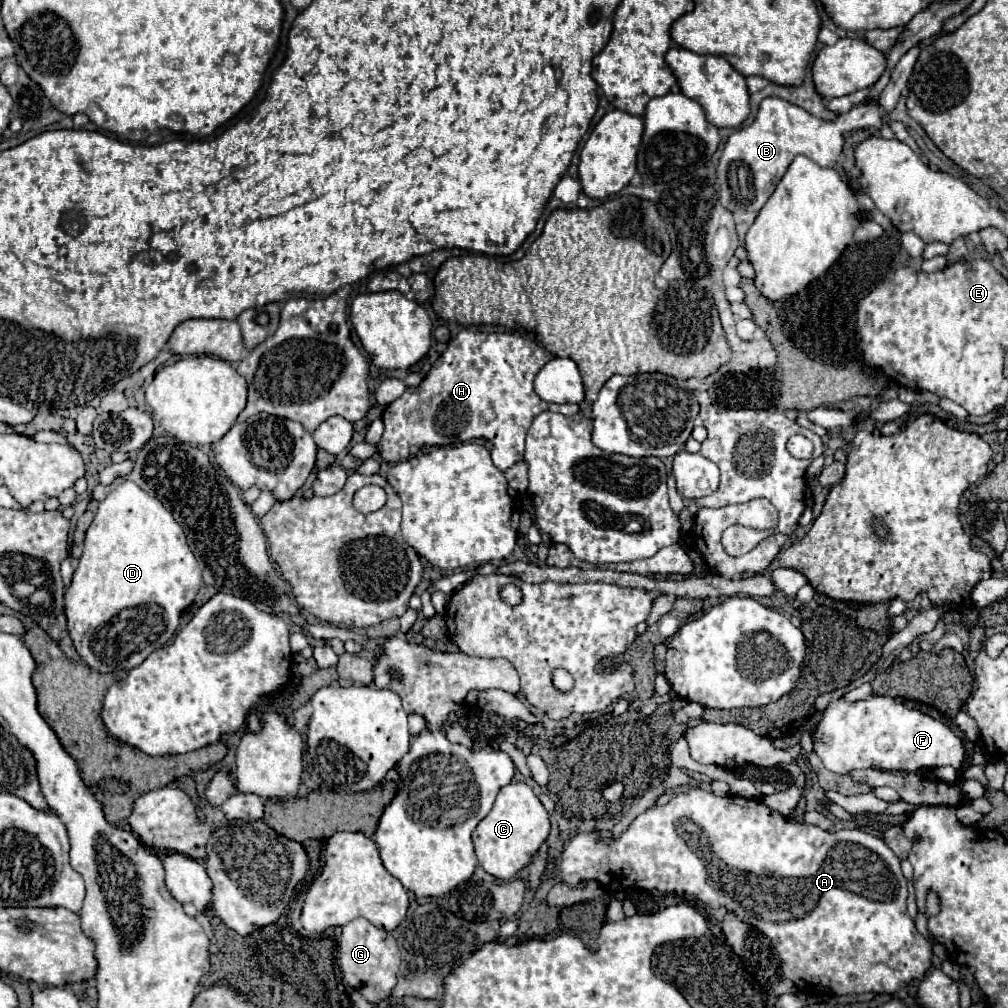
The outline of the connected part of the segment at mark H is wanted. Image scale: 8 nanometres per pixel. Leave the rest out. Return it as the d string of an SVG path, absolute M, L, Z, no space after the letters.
M461 330L455 338L449 340L447 350L445 350L445 352L437 358L437 362L431 366L431 370L429 370L429 374L425 376L425 380L423 380L417 388L407 388L405 394L403 394L401 398L397 398L393 404L389 404L389 406L385 408L385 412L383 412L385 432L383 432L381 440L377 442L377 454L379 454L379 458L381 458L383 462L391 462L391 464L393 464L393 462L401 462L403 458L409 458L413 446L415 446L415 448L425 448L425 446L449 446L449 444L469 442L469 440L481 438L481 440L489 440L489 442L493 444L493 446L491 446L490 454L491 458L493 458L493 462L495 462L495 466L497 466L499 470L507 470L511 464L523 460L523 452L525 452L525 434L527 434L527 430L529 430L533 418L535 418L539 412L543 412L543 410L557 410L557 412L561 412L561 414L575 414L575 412L579 412L579 406L577 406L577 404L549 404L549 402L541 400L541 398L535 394L535 390L533 390L533 378L535 378L535 374L539 372L539 368L543 368L543 364L547 364L547 360L549 360L549 354L547 354L541 346L537 346L533 340L523 338L523 336L517 334L517 332L479 332L479 330Z

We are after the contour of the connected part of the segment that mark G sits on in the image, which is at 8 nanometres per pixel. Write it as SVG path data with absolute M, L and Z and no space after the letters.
M355 918L343 926L343 934L339 940L339 966L345 984L359 990L371 1004L377 1004L379 1000L391 994L391 988L395 986L397 980L399 970L397 940L389 932L375 928L369 920Z

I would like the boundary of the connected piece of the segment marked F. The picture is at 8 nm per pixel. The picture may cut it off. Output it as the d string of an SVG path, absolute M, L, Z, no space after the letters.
M873 696L869 700L859 700L859 702L847 702L843 698L833 700L823 712L823 718L813 732L813 744L815 744L815 754L823 760L825 768L837 774L847 774L855 768L879 768L891 772L917 772L921 768L939 768L939 766L959 768L965 758L963 742L943 722L919 710L909 710L907 706L903 706L899 698L895 700L891 696Z

